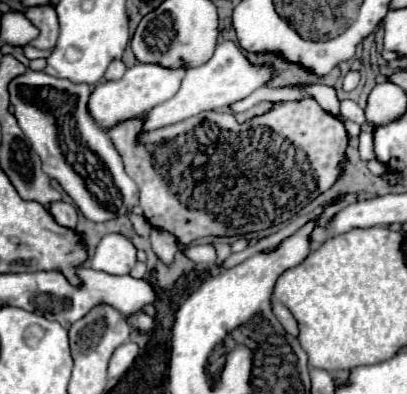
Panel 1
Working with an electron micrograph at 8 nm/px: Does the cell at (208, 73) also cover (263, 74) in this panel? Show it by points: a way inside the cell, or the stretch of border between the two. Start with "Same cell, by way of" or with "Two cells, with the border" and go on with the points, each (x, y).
Same cell, by way of (234, 76)

